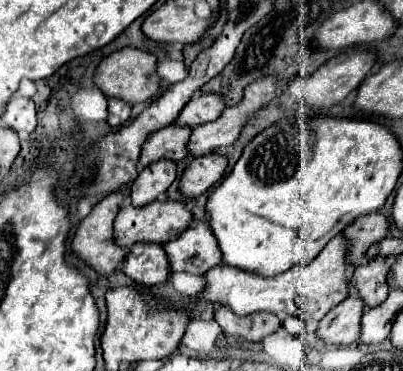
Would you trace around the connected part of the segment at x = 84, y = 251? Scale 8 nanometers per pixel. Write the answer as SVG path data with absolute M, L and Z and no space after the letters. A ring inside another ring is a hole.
M125 186L123 190L119 190L119 194L109 194L107 198L103 198L95 208L93 212L81 220L81 224L77 226L77 232L73 236L73 242L71 242L71 252L75 258L83 260L89 268L93 268L97 274L101 276L109 276L111 272L115 272L121 264L123 264L123 258L125 258L125 252L113 242L113 220L119 212L119 204L123 200L123 194L129 190L129 186Z

